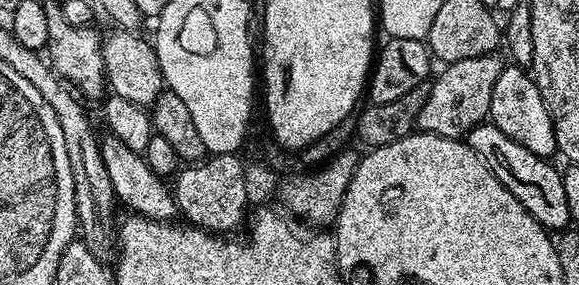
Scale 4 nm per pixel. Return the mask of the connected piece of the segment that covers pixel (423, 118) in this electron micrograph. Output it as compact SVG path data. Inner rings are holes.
M493 53L447 64L444 72L431 80L430 97L426 97L422 113L418 113L417 128L425 135L463 140L478 124L485 122L489 118L490 97L494 97L494 81L498 81L506 66L498 56Z

